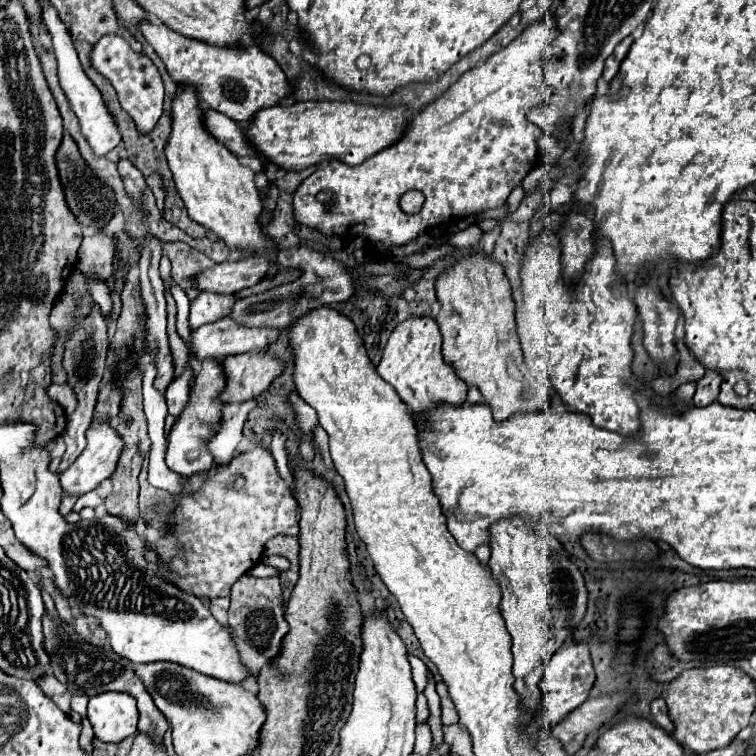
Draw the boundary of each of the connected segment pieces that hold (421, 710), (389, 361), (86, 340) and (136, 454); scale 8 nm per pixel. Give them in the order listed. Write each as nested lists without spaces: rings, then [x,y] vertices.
[[[418,693],[416,707],[416,722],[426,723],[429,717],[429,710],[427,699],[423,693]]]
[[[412,317],[400,323],[386,343],[382,361],[378,365],[378,375],[398,391],[412,415],[426,413],[440,403],[462,405],[466,401],[468,387],[456,377],[454,369],[444,363],[440,347],[442,335],[438,323],[430,317]]]
[[[94,307],[92,313],[78,325],[78,329],[70,335],[66,343],[66,353],[64,353],[64,369],[68,373],[68,383],[72,385],[76,397],[78,397],[78,407],[74,413],[68,415],[68,425],[62,433],[62,439],[66,443],[66,453],[62,455],[62,461],[56,469],[56,473],[62,473],[86,447],[86,429],[92,423],[94,407],[96,407],[96,397],[98,397],[98,387],[104,375],[104,361],[108,353],[108,335],[106,335],[106,319],[100,315],[100,311]]]
[[[134,367],[124,379],[120,379],[120,389],[124,393],[122,399],[122,417],[120,417],[120,425],[116,427],[118,435],[124,441],[124,451],[120,455],[118,467],[112,475],[112,493],[106,497],[106,509],[110,515],[122,515],[122,519],[128,519],[128,523],[136,523],[140,521],[138,517],[138,473],[142,467],[142,459],[146,455],[146,451],[150,449],[150,439],[148,439],[148,429],[146,429],[146,417],[142,411],[142,387],[140,387],[140,369]]]

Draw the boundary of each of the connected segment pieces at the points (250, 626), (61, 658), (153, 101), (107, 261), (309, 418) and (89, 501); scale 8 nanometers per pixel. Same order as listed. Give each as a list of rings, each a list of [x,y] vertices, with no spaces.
[[[240,577],[230,591],[230,609],[228,609],[228,623],[232,631],[244,639],[248,645],[258,649],[268,661],[276,659],[282,649],[282,639],[288,633],[288,623],[284,619],[284,601],[282,601],[282,587],[278,577],[268,579],[254,579],[254,577]]]
[[[48,611],[44,613],[42,619],[42,631],[44,631],[44,649],[48,651],[48,657],[52,659],[52,673],[54,677],[68,687],[70,693],[74,695],[98,695],[104,691],[124,691],[136,697],[136,705],[140,711],[140,721],[138,721],[138,731],[150,733],[154,739],[160,739],[164,731],[168,729],[168,723],[164,715],[156,709],[152,697],[148,695],[146,687],[140,683],[138,675],[134,673],[134,663],[116,655],[112,647],[92,647],[80,635],[76,635],[74,623],[64,623],[60,617],[50,617]]]
[[[104,35],[90,51],[90,65],[112,83],[120,107],[132,117],[136,131],[140,135],[148,135],[162,115],[162,101],[164,101],[164,85],[156,65],[144,53],[134,53],[126,43],[126,39],[120,35]]]
[[[106,233],[84,237],[78,249],[78,269],[82,273],[96,273],[100,279],[108,279],[112,273],[112,255],[116,241],[114,235]]]
[[[296,393],[290,397],[290,401],[292,401],[292,405],[294,405],[294,411],[296,411],[296,415],[298,415],[298,423],[300,423],[302,431],[304,431],[304,433],[310,433],[310,431],[314,429],[314,425],[318,423],[316,411],[314,411],[304,399],[300,399],[300,395],[296,395]]]
[[[88,491],[86,495],[80,495],[80,499],[76,501],[76,505],[74,505],[72,511],[80,513],[80,509],[84,509],[84,507],[98,507],[100,503],[102,503],[102,499],[98,497],[98,493],[96,491]]]

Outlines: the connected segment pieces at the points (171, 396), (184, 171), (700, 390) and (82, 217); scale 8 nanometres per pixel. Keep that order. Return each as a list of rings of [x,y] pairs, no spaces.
[[[190,353],[190,359],[188,359],[188,367],[168,385],[168,391],[166,391],[166,401],[168,401],[168,413],[170,415],[180,415],[182,409],[186,407],[188,403],[188,393],[190,393],[190,379],[192,379],[192,373],[194,373],[194,355]]]
[[[182,85],[174,95],[172,131],[166,141],[164,153],[174,175],[176,189],[192,221],[208,227],[230,247],[254,247],[258,249],[258,253],[276,249],[258,225],[262,197],[254,185],[256,173],[208,133],[208,129],[204,127],[204,111],[192,85]]]
[[[706,371],[704,377],[698,381],[698,387],[696,387],[696,393],[694,393],[696,407],[706,407],[706,405],[714,403],[716,397],[718,397],[718,391],[720,391],[720,383],[722,383],[720,373]]]
[[[64,131],[62,143],[56,151],[56,167],[60,171],[60,181],[64,183],[64,199],[68,203],[68,209],[76,215],[76,219],[82,225],[92,225],[98,231],[104,231],[104,227],[110,223],[110,219],[114,217],[114,207],[116,207],[116,195],[112,191],[112,187],[104,185],[94,173],[92,169],[86,165],[86,161],[82,159],[74,139],[70,137],[68,131]]]

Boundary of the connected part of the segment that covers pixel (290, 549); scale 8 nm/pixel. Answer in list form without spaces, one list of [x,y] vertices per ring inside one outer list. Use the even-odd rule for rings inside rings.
[[[274,537],[266,543],[264,555],[280,555],[290,561],[290,565],[298,565],[298,537]]]

